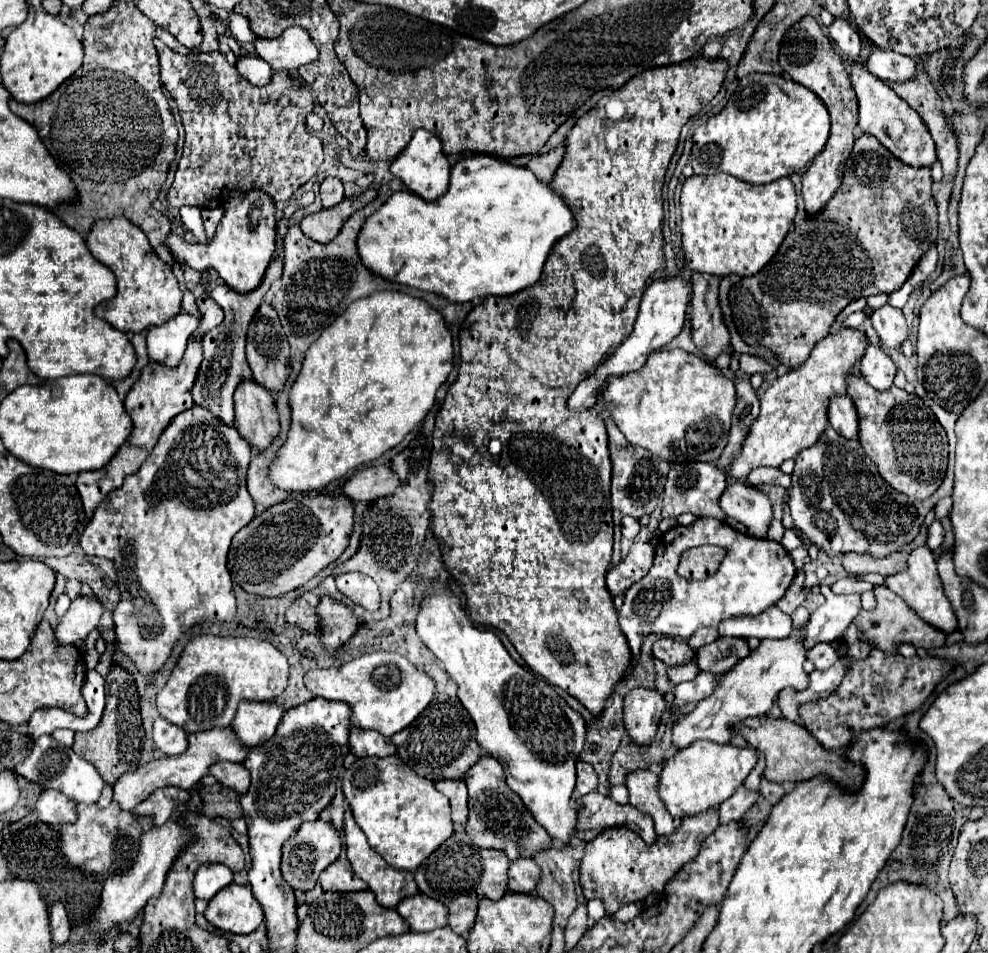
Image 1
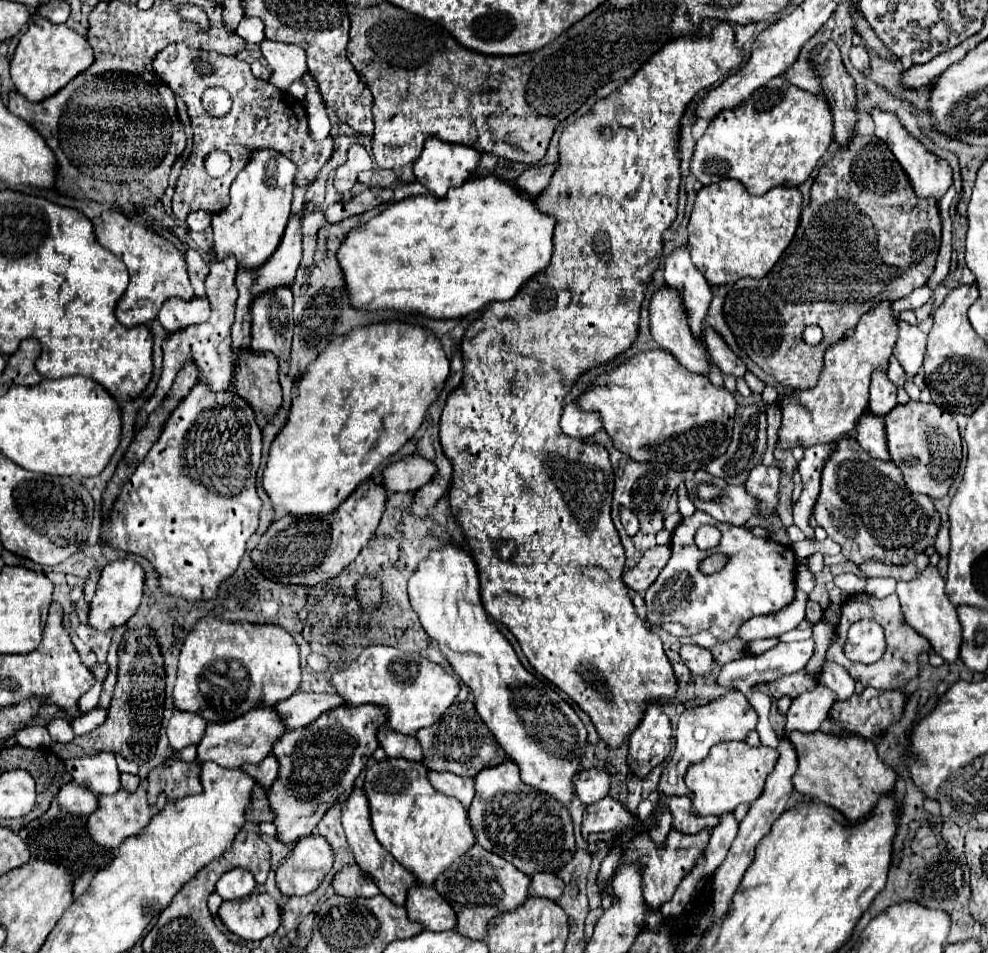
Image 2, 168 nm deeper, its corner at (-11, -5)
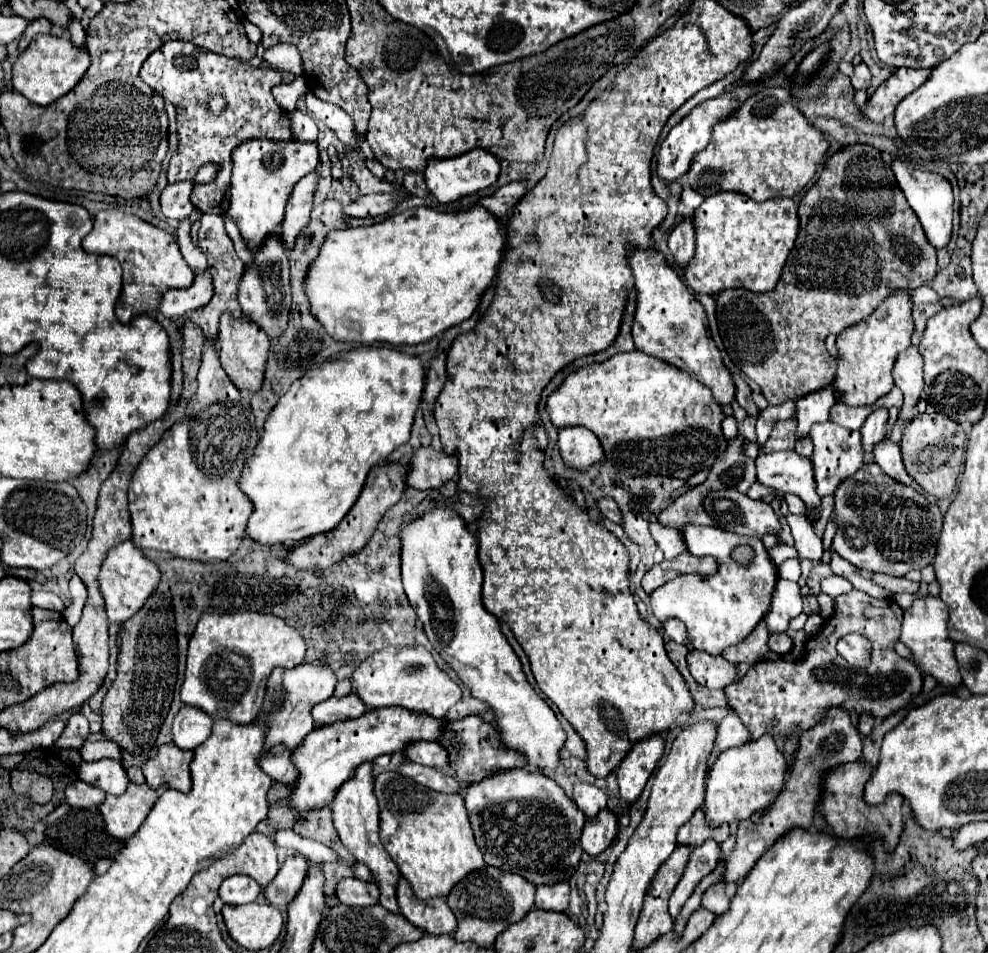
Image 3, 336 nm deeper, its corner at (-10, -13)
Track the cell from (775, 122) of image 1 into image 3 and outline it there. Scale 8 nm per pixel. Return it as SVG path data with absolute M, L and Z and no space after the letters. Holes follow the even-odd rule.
M768 87L714 127L712 141L696 153L686 177L688 185L702 197L712 195L714 189L738 191L758 203L774 197L794 197L814 177L828 147L824 133L796 109L790 91Z

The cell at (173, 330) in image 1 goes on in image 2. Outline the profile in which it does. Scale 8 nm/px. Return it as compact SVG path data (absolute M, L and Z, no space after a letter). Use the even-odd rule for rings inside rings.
M171 297L165 301L165 305L159 311L159 321L169 333L207 321L207 317L209 317L207 297L191 297L189 301L181 297Z

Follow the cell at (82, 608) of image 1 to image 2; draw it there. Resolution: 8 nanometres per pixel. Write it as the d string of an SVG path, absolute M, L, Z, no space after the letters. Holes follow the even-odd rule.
M121 559L121 561L113 561L113 563L105 565L101 579L97 583L97 593L89 607L91 627L95 627L99 631L107 631L107 629L125 625L129 621L129 617L133 617L135 611L139 609L143 589L145 589L145 571L139 563L135 563L131 559Z

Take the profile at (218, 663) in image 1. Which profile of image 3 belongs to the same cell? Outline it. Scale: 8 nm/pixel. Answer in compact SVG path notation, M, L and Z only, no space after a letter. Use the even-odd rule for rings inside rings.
M234 613L234 615L202 615L186 659L186 675L182 685L182 703L204 709L212 719L228 719L236 723L250 723L260 713L258 685L262 679L262 699L266 679L272 669L294 669L302 665L306 645L300 633L276 615L264 613Z

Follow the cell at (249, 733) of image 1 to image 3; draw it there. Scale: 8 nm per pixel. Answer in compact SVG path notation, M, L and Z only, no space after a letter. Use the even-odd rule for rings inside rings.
M346 695L346 697L330 697L328 701L322 701L312 709L312 717L316 725L328 725L340 719L354 719L366 713L366 705L356 697L356 695Z

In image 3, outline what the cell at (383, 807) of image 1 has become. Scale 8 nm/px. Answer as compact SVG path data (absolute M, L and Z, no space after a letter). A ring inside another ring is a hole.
M398 771L380 773L374 793L380 805L380 841L418 899L444 897L466 873L484 867L462 795L430 791Z

